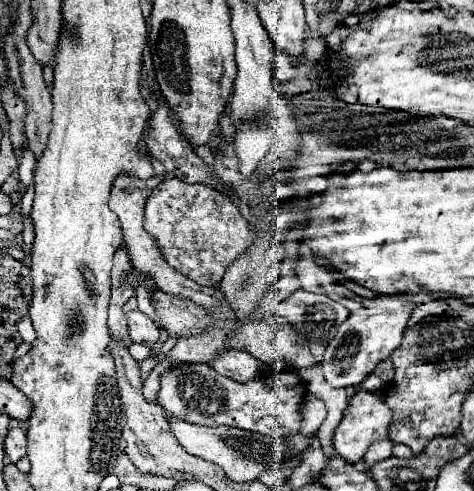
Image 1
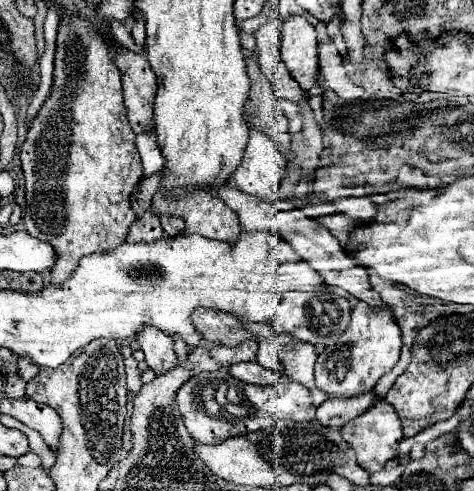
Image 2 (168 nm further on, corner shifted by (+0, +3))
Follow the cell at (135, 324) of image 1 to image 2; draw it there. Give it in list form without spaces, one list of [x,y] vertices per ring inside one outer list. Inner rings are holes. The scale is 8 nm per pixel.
[[[148,326],[144,328],[144,332],[138,336],[140,348],[144,352],[144,360],[148,364],[148,368],[160,376],[164,372],[170,372],[178,362],[176,362],[176,354],[174,354],[174,340],[170,336],[166,336],[164,332]]]

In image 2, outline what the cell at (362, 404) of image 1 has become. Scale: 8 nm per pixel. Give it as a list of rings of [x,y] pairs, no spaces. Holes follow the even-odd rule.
[[[378,400],[368,412],[346,422],[342,426],[342,436],[356,450],[358,464],[372,474],[372,472],[382,470],[388,460],[398,458],[398,454],[400,454],[398,442],[402,440],[402,426],[400,426],[400,418],[396,416],[396,410],[388,402]]]

